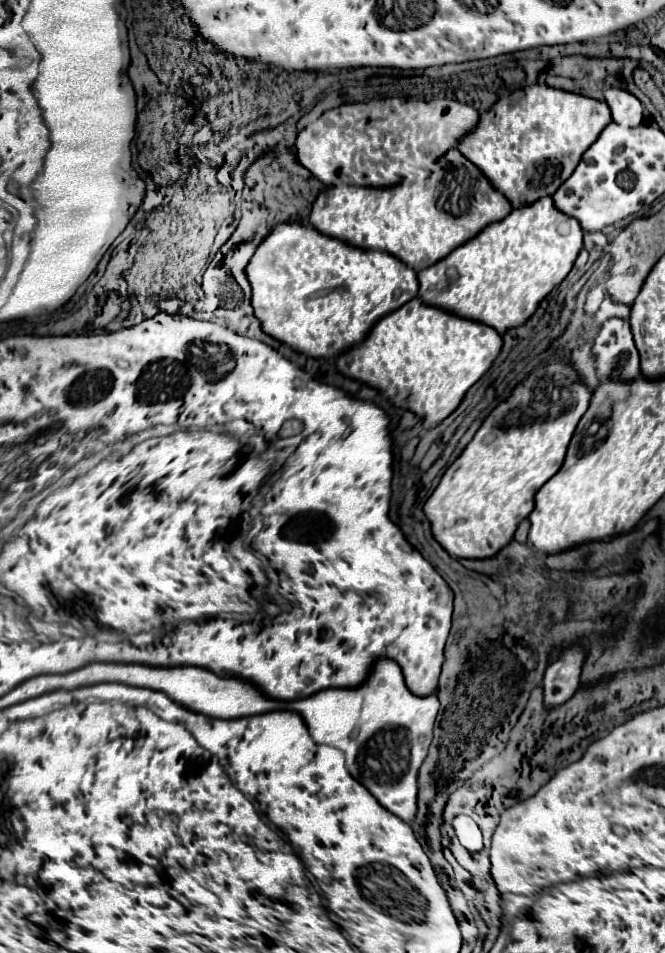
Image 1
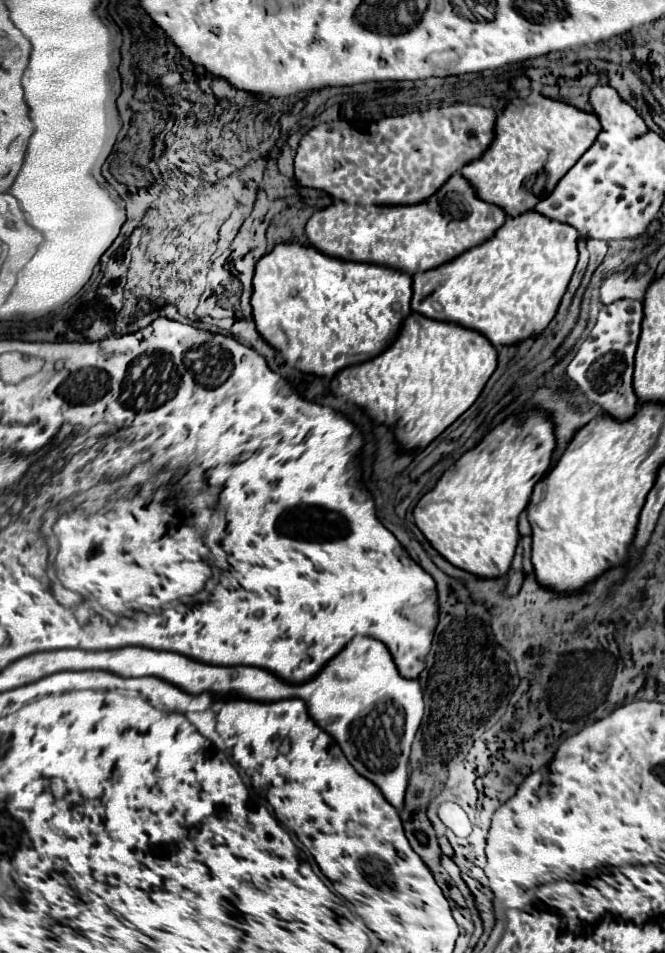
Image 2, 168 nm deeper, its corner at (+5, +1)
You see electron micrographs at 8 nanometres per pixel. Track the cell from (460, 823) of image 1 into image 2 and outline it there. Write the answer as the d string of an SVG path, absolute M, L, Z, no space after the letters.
M451 801L441 803L439 805L439 819L459 837L467 837L471 833L469 817L457 803L451 803Z

